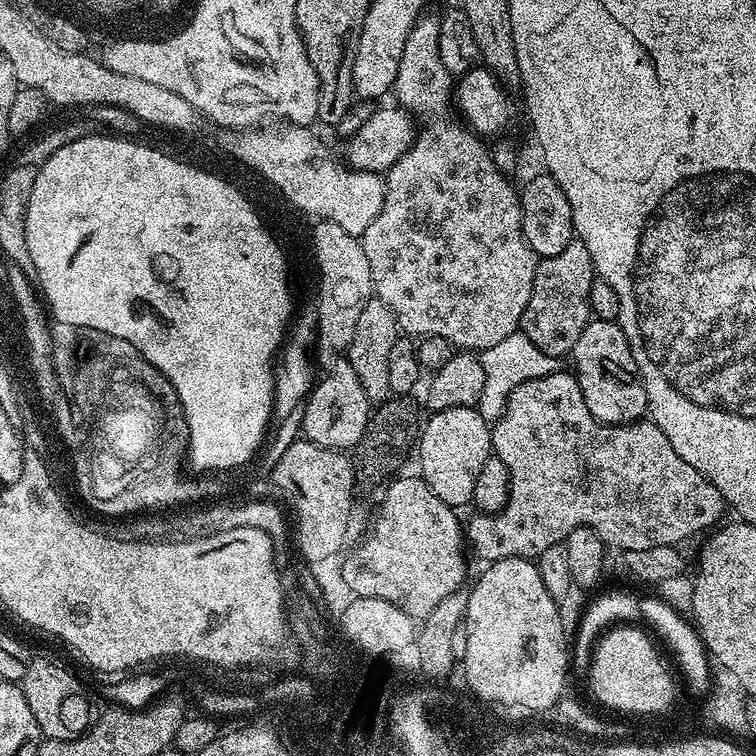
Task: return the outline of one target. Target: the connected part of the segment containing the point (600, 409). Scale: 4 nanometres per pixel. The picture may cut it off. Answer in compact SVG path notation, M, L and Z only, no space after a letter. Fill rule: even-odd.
M589 319L588 325L578 334L578 342L574 342L574 350L570 360L576 363L574 375L580 383L582 398L586 398L586 406L590 414L602 424L635 424L648 412L648 395L646 386L640 377L638 362L634 362L634 354L630 350L630 342L615 320Z

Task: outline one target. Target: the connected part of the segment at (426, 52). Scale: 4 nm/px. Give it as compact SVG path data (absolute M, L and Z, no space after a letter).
M431 14L417 20L410 30L406 40L406 50L402 52L402 62L398 66L398 74L394 85L395 96L395 103L412 117L419 128L416 139L408 147L406 154L402 154L402 158L398 158L398 162L394 162L394 166L388 169L386 173L384 201L378 218L374 218L374 222L370 222L370 226L366 226L363 236L359 237L360 245L363 246L366 254L366 262L370 262L372 290L375 299L382 301L394 314L399 331L403 335L413 338L437 336L438 338L444 338L446 342L457 349L471 350L479 354L484 349L502 342L502 338L510 338L510 334L514 334L521 327L524 311L530 302L530 294L534 286L534 274L536 273L538 257L524 237L518 188L515 188L508 181L511 179L500 171L497 157L492 157L488 153L487 146L484 145L487 143L477 133L473 132L454 111L454 77L450 74L450 70L446 70L446 65L442 63L440 26L437 17L434 18Z

